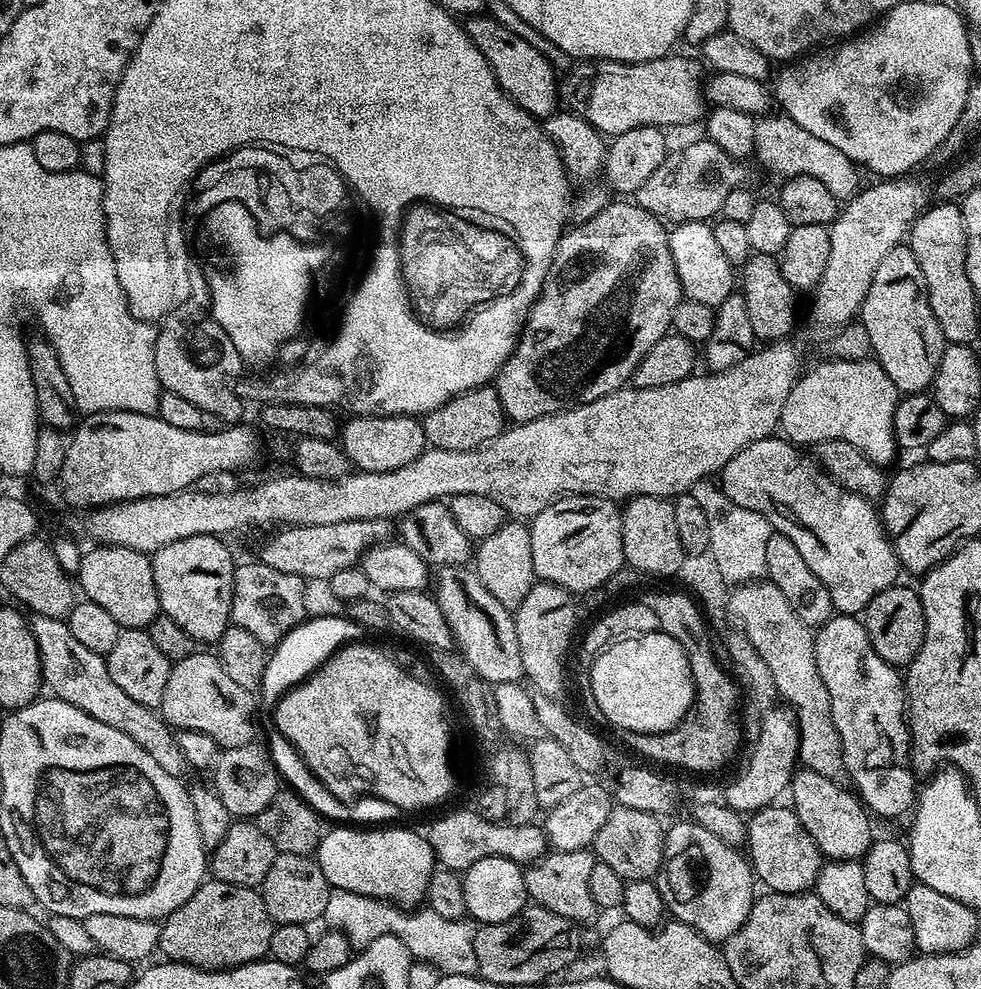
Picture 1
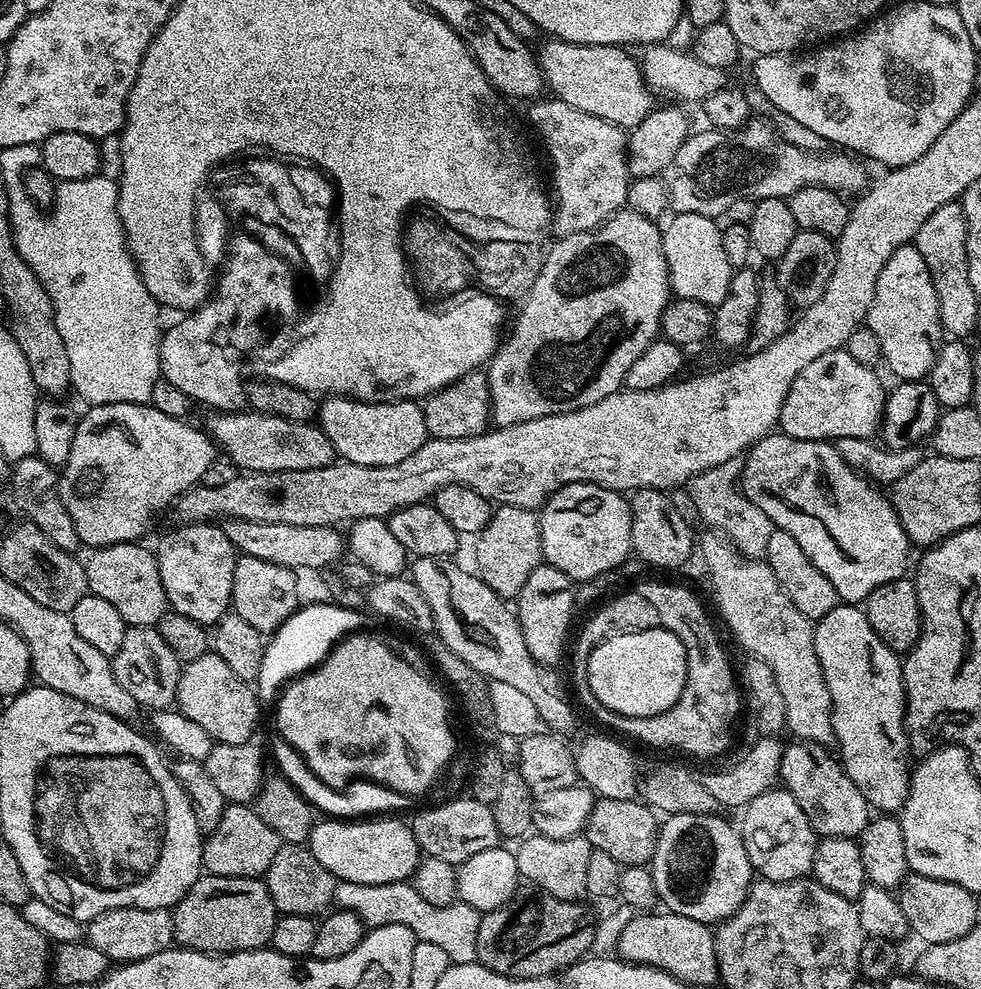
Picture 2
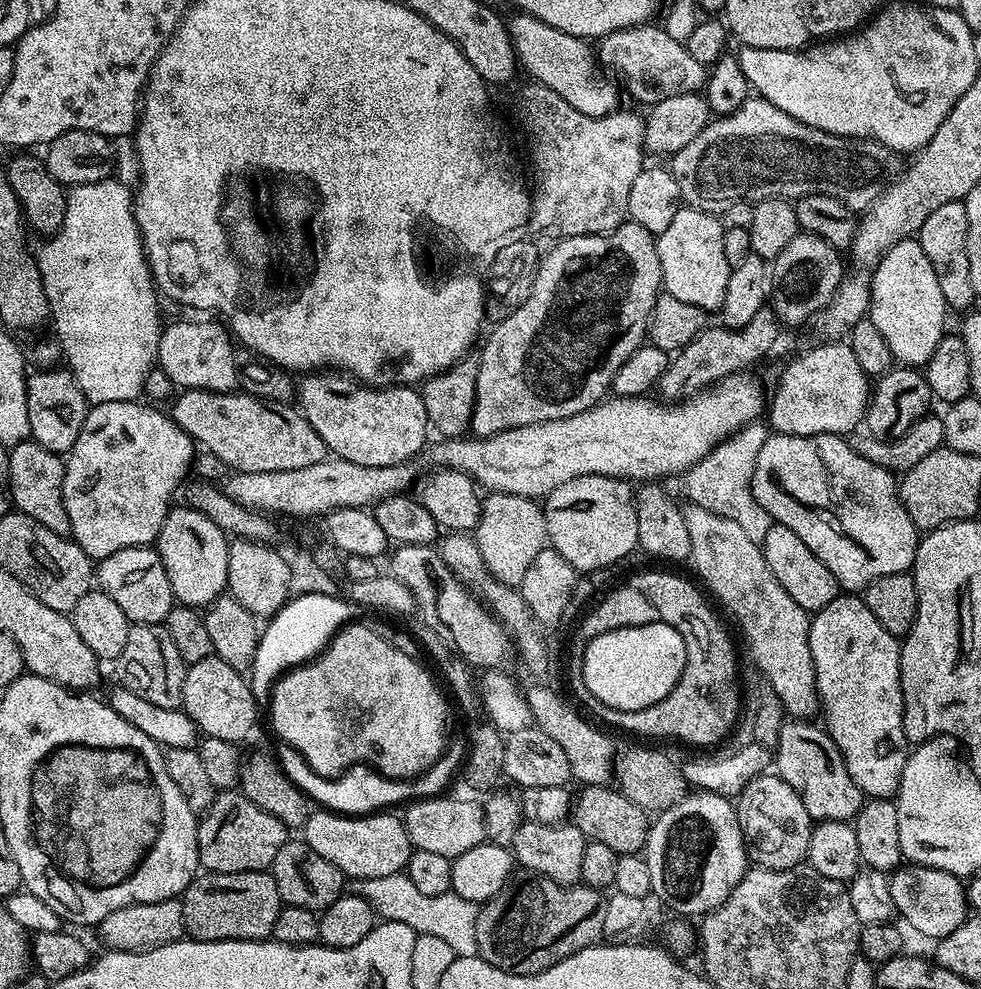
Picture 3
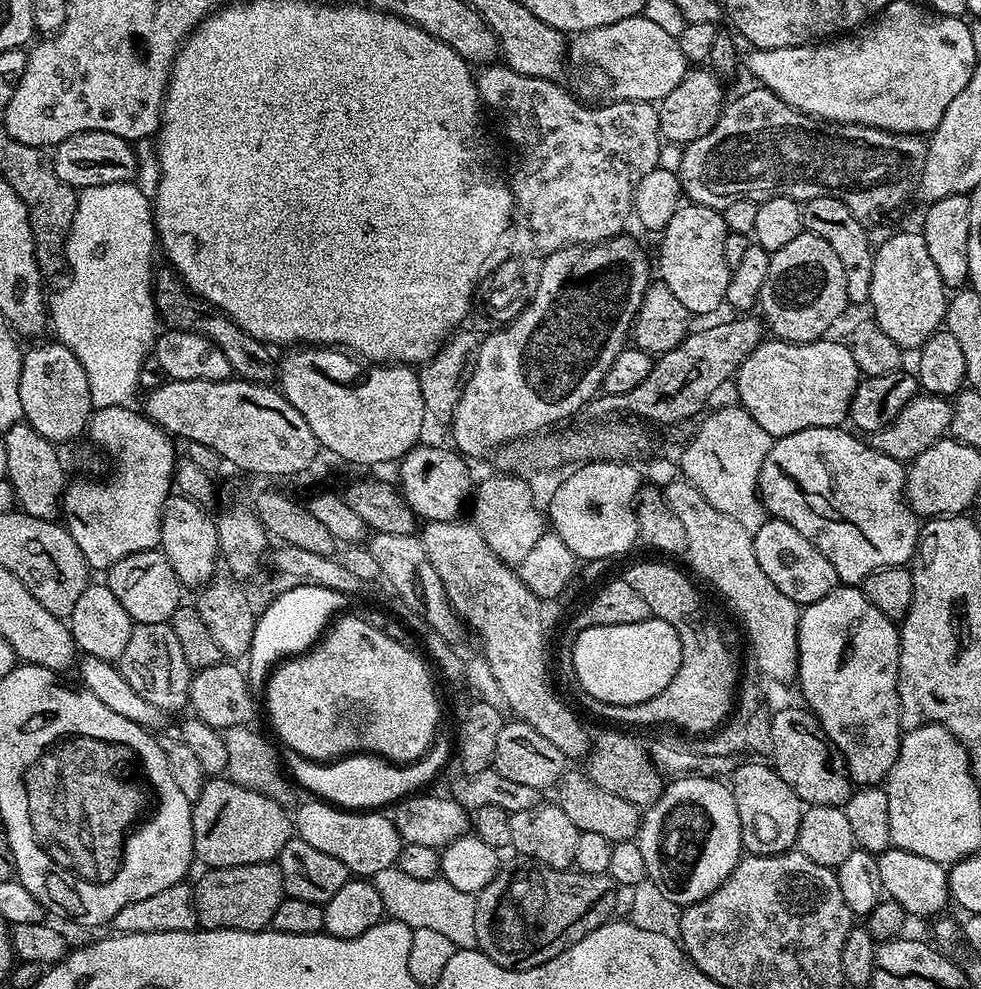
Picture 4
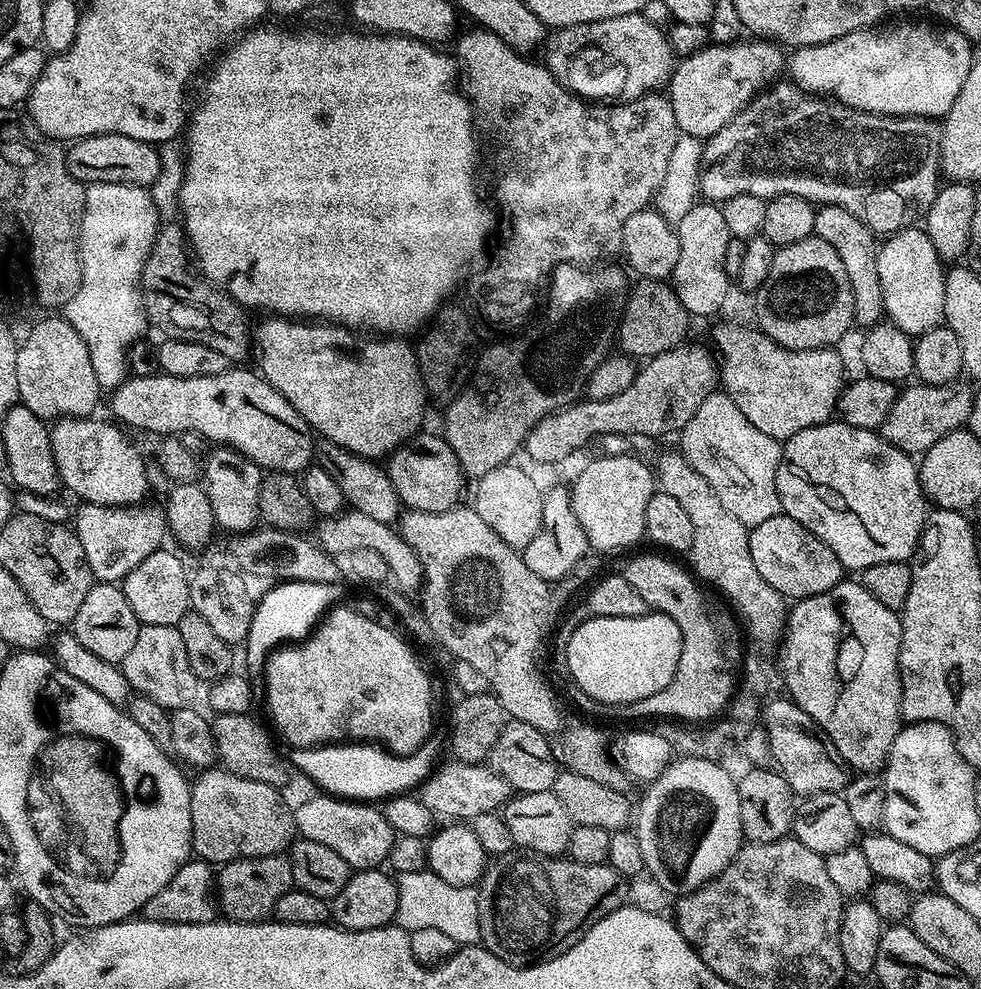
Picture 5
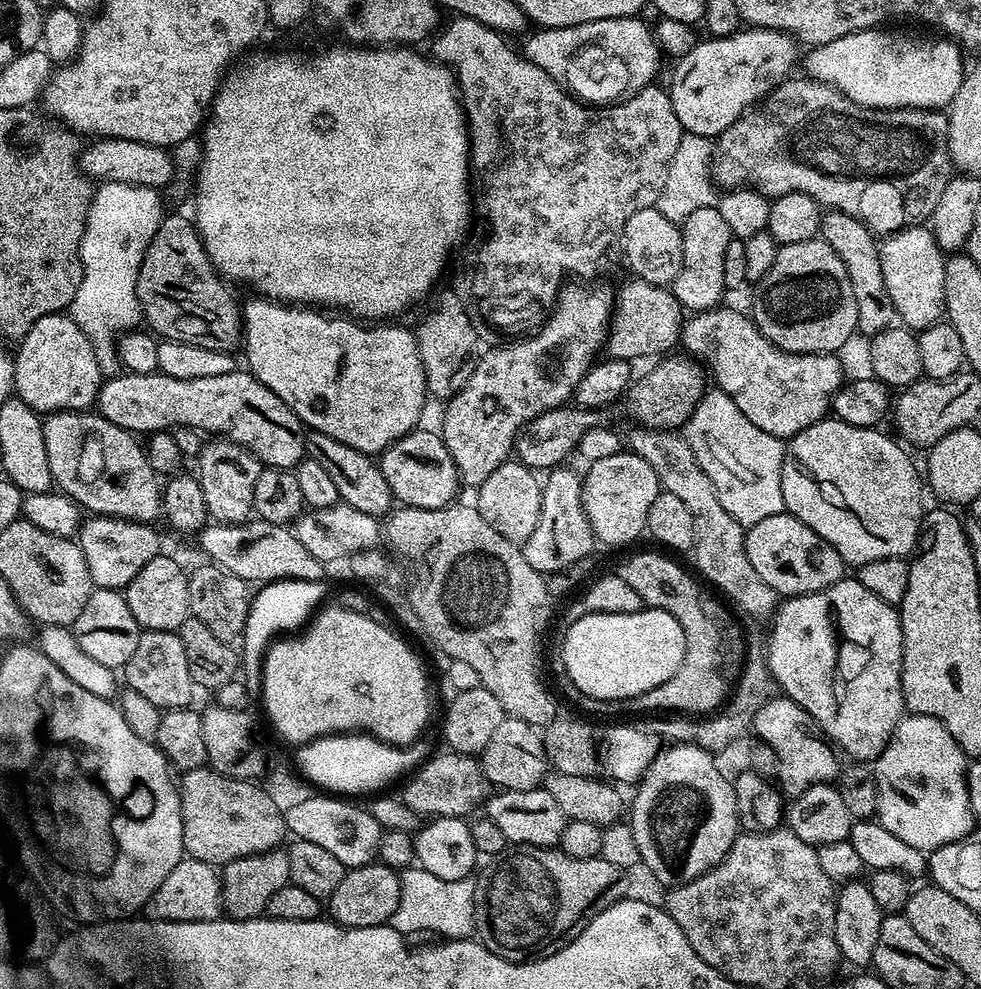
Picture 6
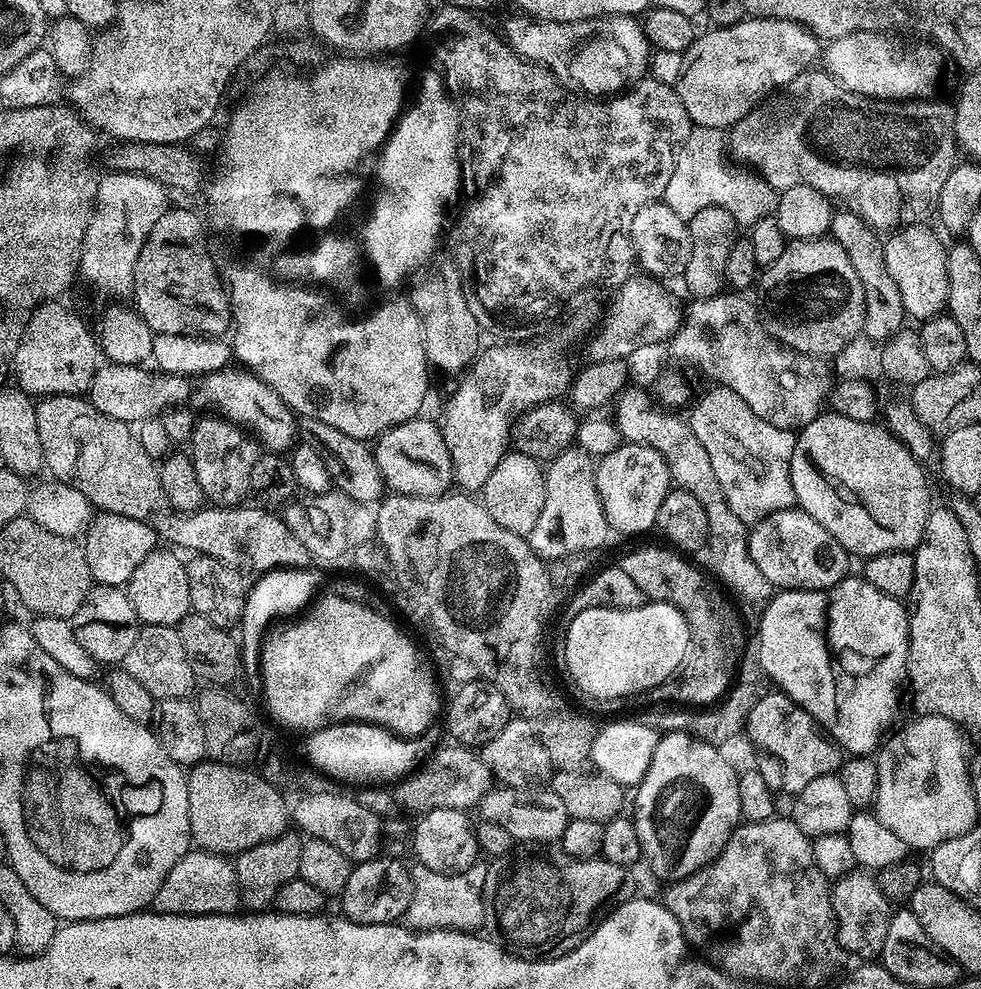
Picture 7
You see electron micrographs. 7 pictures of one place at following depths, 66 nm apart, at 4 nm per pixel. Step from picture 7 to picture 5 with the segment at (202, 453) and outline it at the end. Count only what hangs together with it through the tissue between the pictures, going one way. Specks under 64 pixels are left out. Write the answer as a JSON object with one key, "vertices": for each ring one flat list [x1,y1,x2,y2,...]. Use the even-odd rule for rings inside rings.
{"vertices":[[227,446,217,447,209,451,202,464,202,487,206,498,210,498,210,506,214,510,214,518,221,529,235,534,250,533,260,520,258,507,258,490,264,481,265,473,256,463,248,460,241,452]]}

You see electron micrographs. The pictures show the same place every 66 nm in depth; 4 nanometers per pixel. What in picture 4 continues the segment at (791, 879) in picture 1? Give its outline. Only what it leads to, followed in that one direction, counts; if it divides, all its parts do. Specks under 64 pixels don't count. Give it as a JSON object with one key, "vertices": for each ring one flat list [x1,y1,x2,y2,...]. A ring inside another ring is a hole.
{"vertices":[[764,762,752,763,756,764,744,764,737,770,734,783,740,843,754,856,777,856,791,852,796,848,800,819,804,816,802,802,795,790,776,773,775,767]]}

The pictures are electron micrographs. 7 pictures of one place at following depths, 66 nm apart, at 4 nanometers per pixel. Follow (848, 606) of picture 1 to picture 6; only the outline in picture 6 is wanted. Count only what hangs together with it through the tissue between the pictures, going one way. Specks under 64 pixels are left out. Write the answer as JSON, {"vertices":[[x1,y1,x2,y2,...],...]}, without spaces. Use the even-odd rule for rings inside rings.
{"vertices":[[825,418,814,422,810,426,806,426,797,436,791,437,790,440,791,459,787,461,784,470,785,509,791,515,798,517,802,523,810,526,823,540,830,542,830,546,834,546,834,550,838,550,838,554,844,559,845,565,848,566,859,566,866,562,874,562,878,558,907,557,917,547,918,541,922,536,922,525,926,511,926,505,924,505,926,488,922,483,921,469,920,472,916,469,915,462,908,457,907,450,898,441,891,440,886,433,880,431,879,427,863,428,862,426,850,426,850,422,842,422,835,418]]}

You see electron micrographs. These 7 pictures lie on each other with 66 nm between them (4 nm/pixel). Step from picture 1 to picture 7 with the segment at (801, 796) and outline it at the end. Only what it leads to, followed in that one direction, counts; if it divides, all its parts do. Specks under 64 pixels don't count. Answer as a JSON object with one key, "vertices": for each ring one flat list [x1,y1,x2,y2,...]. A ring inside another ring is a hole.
{"vertices":[[769,690,758,702,754,702,754,710,750,710,746,725,746,736,749,736,761,749,761,753,774,757,782,766,782,782,784,792,795,794,806,790,809,782,814,782,814,778,831,776,839,773,842,763,842,749,802,706,798,706,791,698,784,695,779,690]]}

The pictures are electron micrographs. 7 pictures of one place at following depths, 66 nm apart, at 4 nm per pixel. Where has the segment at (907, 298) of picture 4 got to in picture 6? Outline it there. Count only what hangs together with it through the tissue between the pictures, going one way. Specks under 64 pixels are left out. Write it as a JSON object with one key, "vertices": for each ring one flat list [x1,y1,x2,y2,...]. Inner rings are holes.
{"vertices":[[909,226,893,232,888,241,880,244,880,261,882,262,882,278,886,282,888,296,896,307,897,317,913,330,923,330,937,323,945,315,944,311,944,261,945,253,940,251,931,227]]}

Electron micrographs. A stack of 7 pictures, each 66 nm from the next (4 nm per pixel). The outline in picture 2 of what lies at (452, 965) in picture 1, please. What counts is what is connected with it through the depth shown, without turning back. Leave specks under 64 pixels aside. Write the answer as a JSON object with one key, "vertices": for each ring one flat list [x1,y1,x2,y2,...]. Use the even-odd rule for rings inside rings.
{"vertices":[[411,883,387,885,388,912,380,912,380,900,375,891,372,890,340,890,337,891,334,901,337,909,345,908,358,918,364,920,369,929,381,928,397,924,398,926,410,926,410,930,416,936,417,941,433,944,440,952,449,956,452,964,475,964,478,954,478,926,482,915,474,906,461,904,459,902,450,906,434,906,425,902,418,895,418,890,412,888],[348,891,348,892,344,892]]}

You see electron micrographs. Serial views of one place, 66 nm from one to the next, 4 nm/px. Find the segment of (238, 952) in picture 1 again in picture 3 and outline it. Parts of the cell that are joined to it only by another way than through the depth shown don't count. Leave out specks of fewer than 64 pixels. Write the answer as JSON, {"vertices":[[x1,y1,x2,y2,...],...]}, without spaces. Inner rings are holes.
{"vertices":[[271,871,218,874,204,872,190,882,182,897,184,931,194,940,267,940,282,901]]}

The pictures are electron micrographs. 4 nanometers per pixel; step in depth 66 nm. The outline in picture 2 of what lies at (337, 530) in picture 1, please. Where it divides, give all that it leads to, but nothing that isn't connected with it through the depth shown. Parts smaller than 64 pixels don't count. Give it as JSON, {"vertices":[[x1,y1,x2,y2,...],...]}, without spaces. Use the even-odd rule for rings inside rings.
{"vertices":[[231,518,225,519,222,527,226,538,230,538,230,542,236,547,237,553,262,558,266,562,274,562,278,566,286,566,293,570,302,567,327,569,335,565,341,559,339,556,345,555,346,552,345,537,341,533,339,536,336,533,339,531,335,527,286,526,278,522,250,522]]}

